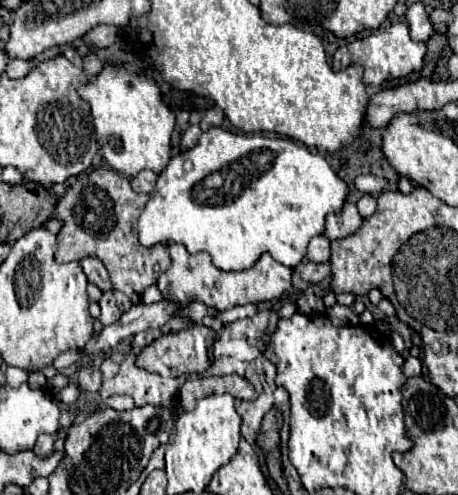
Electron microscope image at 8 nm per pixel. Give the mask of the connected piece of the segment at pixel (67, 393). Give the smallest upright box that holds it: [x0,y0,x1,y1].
[57,385,79,404]

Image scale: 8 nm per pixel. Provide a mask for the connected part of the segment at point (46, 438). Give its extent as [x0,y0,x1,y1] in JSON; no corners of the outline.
[33,434,55,456]

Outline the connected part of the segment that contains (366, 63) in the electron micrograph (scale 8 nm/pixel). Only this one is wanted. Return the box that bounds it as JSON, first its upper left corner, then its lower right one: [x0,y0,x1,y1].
[347,22,425,86]

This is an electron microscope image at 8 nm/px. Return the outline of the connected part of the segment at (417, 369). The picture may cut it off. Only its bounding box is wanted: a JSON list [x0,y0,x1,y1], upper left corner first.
[403,356,421,378]

